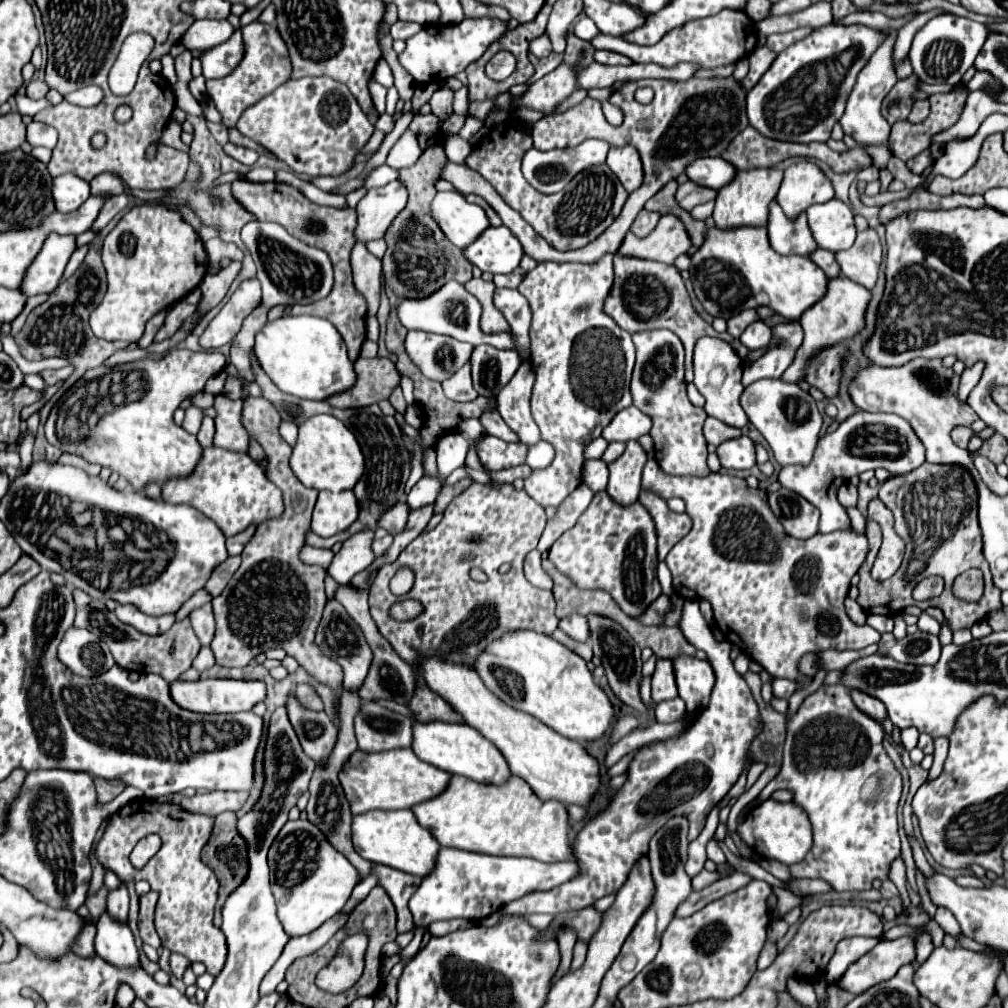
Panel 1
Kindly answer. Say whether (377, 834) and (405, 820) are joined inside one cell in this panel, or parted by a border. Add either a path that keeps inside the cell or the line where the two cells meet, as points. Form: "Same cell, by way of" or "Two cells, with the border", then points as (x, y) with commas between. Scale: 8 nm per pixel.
Same cell, by way of (387, 838)

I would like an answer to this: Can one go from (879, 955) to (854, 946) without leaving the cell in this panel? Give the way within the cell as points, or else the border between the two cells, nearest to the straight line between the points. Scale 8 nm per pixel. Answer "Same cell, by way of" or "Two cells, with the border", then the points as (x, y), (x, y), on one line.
Two cells, with the border (835, 983), (849, 968), (849, 965), (854, 963), (861, 955), (873, 949), (877, 945), (878, 940)

